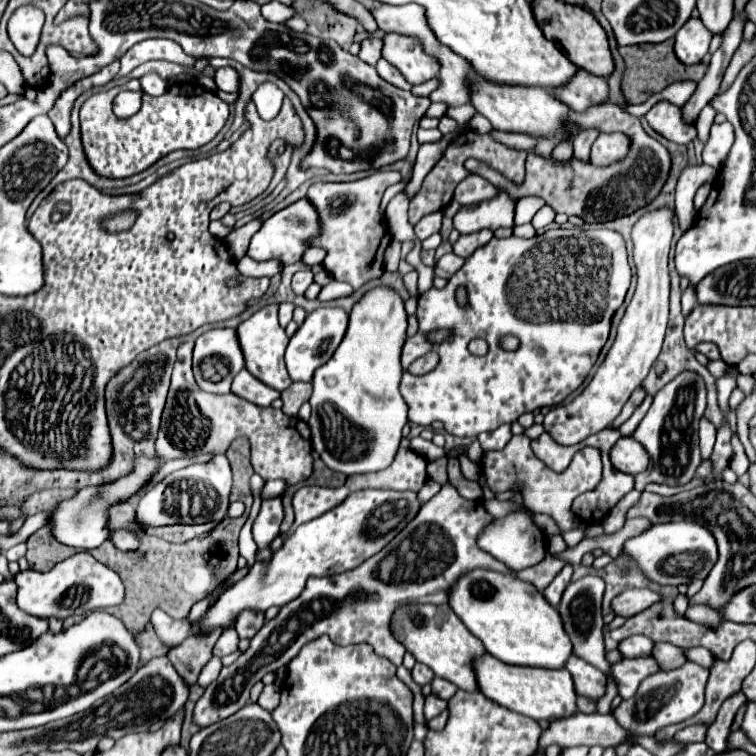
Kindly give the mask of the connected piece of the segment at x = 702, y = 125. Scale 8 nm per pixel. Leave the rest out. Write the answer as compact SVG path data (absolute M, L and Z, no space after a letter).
M708 103L708 105L702 109L702 113L700 113L698 121L696 121L698 137L700 137L700 141L702 141L702 143L706 143L706 141L708 141L708 135L710 135L710 125L712 125L712 121L714 121L714 115L716 115L716 111L712 109L712 103Z

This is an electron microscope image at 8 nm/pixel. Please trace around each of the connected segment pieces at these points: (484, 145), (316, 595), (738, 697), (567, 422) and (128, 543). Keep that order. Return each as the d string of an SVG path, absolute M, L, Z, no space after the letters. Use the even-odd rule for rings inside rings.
M464 131L460 133L450 145L448 149L444 151L442 159L432 167L432 171L424 177L424 183L418 191L418 195L410 201L410 223L416 225L424 215L428 213L434 213L434 211L440 211L444 209L450 201L452 201L452 193L456 189L456 183L460 183L460 179L468 177L468 171L464 169L464 161L468 157L476 157L484 163L488 163L490 167L496 167L496 171L508 175L508 179L516 181L516 183L522 183L524 179L524 159L526 159L526 151L518 151L518 149L512 149L512 147L506 147L502 143L498 143L496 139L492 139L492 135L480 135L476 131Z
M444 485L416 515L404 531L400 531L382 551L366 559L356 569L330 575L310 577L300 597L280 607L280 613L266 621L264 627L252 637L250 647L230 665L224 667L216 681L212 681L194 707L194 721L208 727L242 709L248 703L250 689L266 673L278 671L288 665L296 653L320 635L328 635L336 645L368 643L376 655L390 659L396 667L402 663L404 647L396 643L390 631L390 615L402 603L446 603L448 587L466 571L492 569L510 573L504 563L494 561L476 545L478 533L492 521L482 503L468 501L458 495L452 485ZM422 523L436 523L440 535L436 541L424 539ZM414 537L418 543L414 543Z
M740 690L736 695L732 695L730 699L726 699L718 711L718 717L716 721L708 727L708 735L706 735L706 745L710 749L714 749L716 753L722 753L726 749L726 739L730 735L730 725L732 725L732 719L736 715L736 711L744 705L746 696L743 691Z
M660 207L646 211L632 227L634 243L634 265L638 285L626 313L618 325L616 341L610 347L604 363L600 365L594 379L586 389L568 405L558 405L550 409L544 417L544 431L560 445L576 445L586 437L606 429L622 411L624 403L636 387L642 385L644 377L650 371L650 365L656 361L664 331L668 323L668 295L670 295L670 273L668 273L668 253L670 241L674 235L674 211L670 207Z
M120 527L120 529L114 529L110 533L110 541L116 543L118 549L122 551L134 551L138 549L140 545L140 539L138 539L138 529L130 529L130 527Z

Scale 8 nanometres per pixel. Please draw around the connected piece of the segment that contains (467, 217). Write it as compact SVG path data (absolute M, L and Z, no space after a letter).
M498 189L498 195L490 201L460 207L454 215L454 227L462 235L480 229L494 231L498 227L514 227L514 207L516 201L504 189Z

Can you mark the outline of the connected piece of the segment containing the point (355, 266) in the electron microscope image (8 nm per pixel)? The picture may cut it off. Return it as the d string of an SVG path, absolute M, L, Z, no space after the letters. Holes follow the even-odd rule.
M374 171L370 177L350 181L350 183L314 183L308 191L308 199L312 201L320 231L310 239L310 247L320 247L326 251L322 267L338 281L350 283L354 289L360 289L368 281L380 279L384 275L384 257L382 253L390 245L392 237L388 235L386 215L380 211L380 201L386 187L400 183L402 175L398 171ZM336 207L340 211L336 211ZM380 249L380 257L376 257Z

